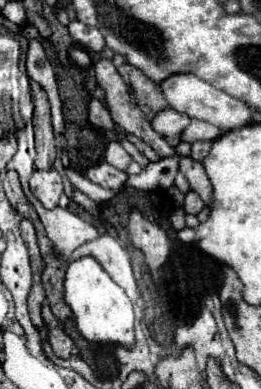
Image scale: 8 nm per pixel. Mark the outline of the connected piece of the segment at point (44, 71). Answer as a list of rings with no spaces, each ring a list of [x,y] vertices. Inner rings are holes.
[[[32,39],[28,43],[26,71],[28,71],[30,79],[38,81],[44,87],[44,91],[48,93],[48,99],[50,99],[50,105],[52,105],[52,125],[54,125],[54,131],[62,133],[62,129],[64,129],[64,117],[62,117],[62,103],[60,103],[60,97],[58,97],[56,77],[54,77],[50,61],[46,59],[44,47],[36,39]]]

